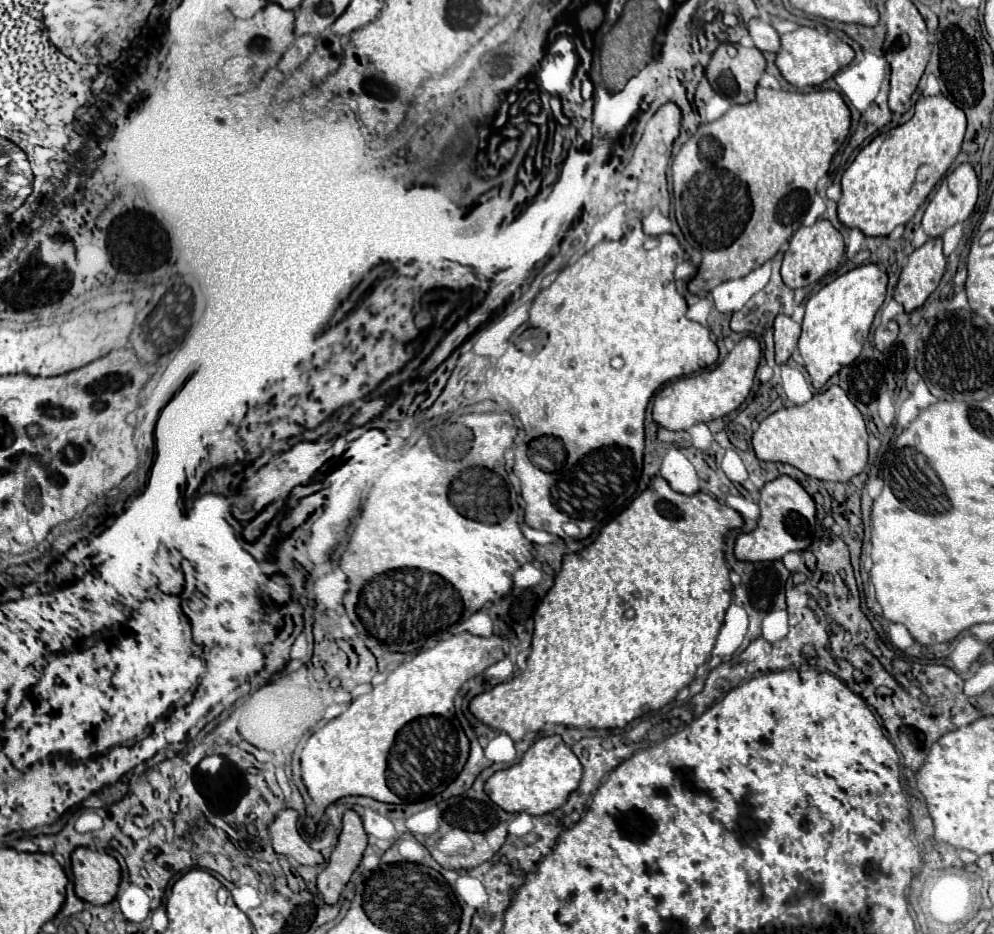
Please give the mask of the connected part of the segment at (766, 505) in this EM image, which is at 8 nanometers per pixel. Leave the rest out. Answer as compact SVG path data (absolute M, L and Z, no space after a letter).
M778 476L776 480L768 482L762 490L760 490L760 520L758 526L748 532L748 534L740 534L736 540L736 548L734 554L738 560L752 560L752 562L760 562L760 560L780 560L784 554L788 552L802 552L810 546L814 532L816 532L816 504L812 500L812 496L790 476Z

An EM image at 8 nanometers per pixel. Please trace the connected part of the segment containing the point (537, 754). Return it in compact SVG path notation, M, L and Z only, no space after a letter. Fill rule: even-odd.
M546 736L536 740L518 764L494 772L488 778L484 790L506 812L528 812L532 816L540 816L560 808L578 788L580 778L582 764L576 754L564 744L560 736Z

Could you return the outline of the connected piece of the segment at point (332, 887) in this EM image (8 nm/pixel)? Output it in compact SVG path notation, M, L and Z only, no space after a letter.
M346 810L338 844L326 868L318 874L318 890L328 904L338 902L346 882L360 864L366 846L368 846L368 836L362 826L362 818L354 810Z

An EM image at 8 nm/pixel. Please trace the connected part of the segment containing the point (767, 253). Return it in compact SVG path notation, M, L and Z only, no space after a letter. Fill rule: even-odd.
M762 86L756 90L756 100L734 104L722 118L698 128L672 162L676 220L686 240L702 252L698 274L688 284L692 294L710 292L726 280L746 276L768 262L782 244L788 242L800 228L808 206L816 196L816 184L828 172L832 156L842 146L848 132L850 110L836 90L790 92Z

